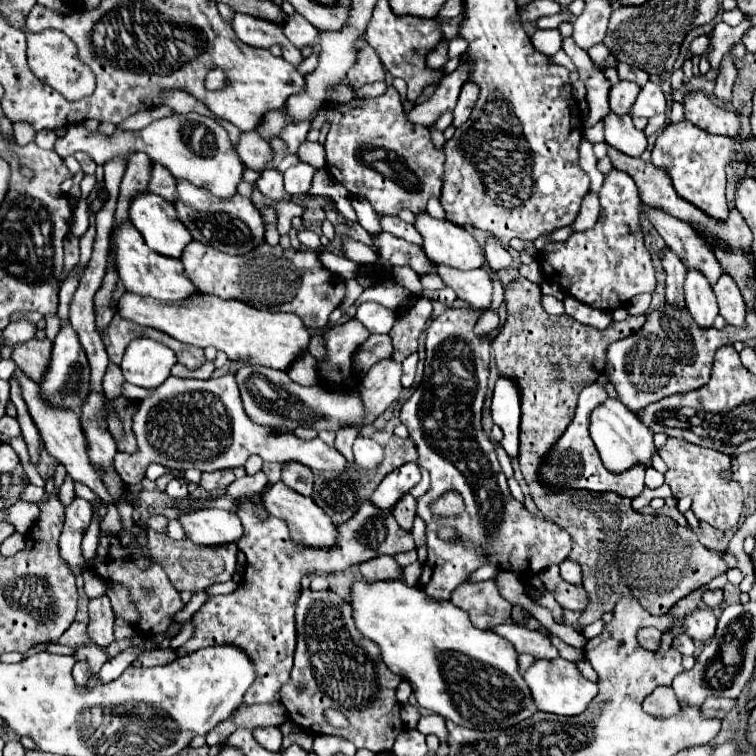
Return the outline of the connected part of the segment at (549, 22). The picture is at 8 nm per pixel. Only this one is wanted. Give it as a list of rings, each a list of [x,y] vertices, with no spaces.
[[[562,10],[560,14],[556,14],[556,16],[542,16],[542,18],[538,18],[536,20],[536,24],[538,24],[538,28],[558,28],[562,22],[572,22],[572,14],[568,12],[568,10]]]

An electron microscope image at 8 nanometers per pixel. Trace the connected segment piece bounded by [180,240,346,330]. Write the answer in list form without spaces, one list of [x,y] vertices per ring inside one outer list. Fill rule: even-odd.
[[[192,240],[180,256],[186,276],[206,294],[216,294],[222,298],[238,298],[246,304],[252,304],[262,310],[292,312],[302,318],[306,328],[324,328],[328,316],[344,298],[344,280],[338,274],[326,270],[316,252],[302,250],[282,250],[280,246],[268,246],[266,242],[260,248],[252,250],[250,256],[230,256],[216,248],[210,248],[198,240]],[[250,280],[250,294],[244,292],[244,284]]]

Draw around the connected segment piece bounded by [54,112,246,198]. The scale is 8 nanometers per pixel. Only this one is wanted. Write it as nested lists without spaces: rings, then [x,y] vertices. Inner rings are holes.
[[[174,112],[166,118],[150,122],[142,130],[116,128],[112,136],[106,136],[98,130],[90,132],[84,124],[74,124],[62,138],[58,138],[54,150],[62,158],[82,150],[90,154],[98,166],[104,166],[108,160],[118,156],[126,156],[132,152],[146,152],[154,162],[166,166],[174,178],[186,178],[192,184],[214,192],[214,196],[218,198],[230,198],[236,192],[236,186],[242,180],[242,172],[246,168],[238,158],[238,154],[234,152],[228,132],[214,118],[202,116],[198,112],[190,114]]]

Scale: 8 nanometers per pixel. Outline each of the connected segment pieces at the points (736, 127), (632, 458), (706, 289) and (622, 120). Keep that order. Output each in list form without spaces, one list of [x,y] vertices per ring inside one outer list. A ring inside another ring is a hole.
[[[704,90],[684,96],[684,118],[710,134],[740,134],[740,114],[720,106]]]
[[[608,400],[600,404],[598,408],[594,408],[592,422],[590,422],[590,436],[600,452],[604,466],[610,472],[624,472],[626,468],[634,464],[642,464],[648,468],[650,456],[656,452],[654,442],[652,442],[654,432],[650,432],[650,428],[646,428],[638,420],[638,416],[634,416],[620,400]]]
[[[688,270],[684,282],[684,294],[686,294],[686,308],[692,314],[694,322],[700,328],[712,328],[718,316],[718,304],[712,286],[704,280],[704,276],[698,270]]]
[[[608,112],[602,118],[602,124],[604,124],[606,142],[616,150],[634,158],[640,158],[640,154],[646,150],[646,136],[642,130],[634,128],[632,118],[628,114],[618,116],[614,112]]]

